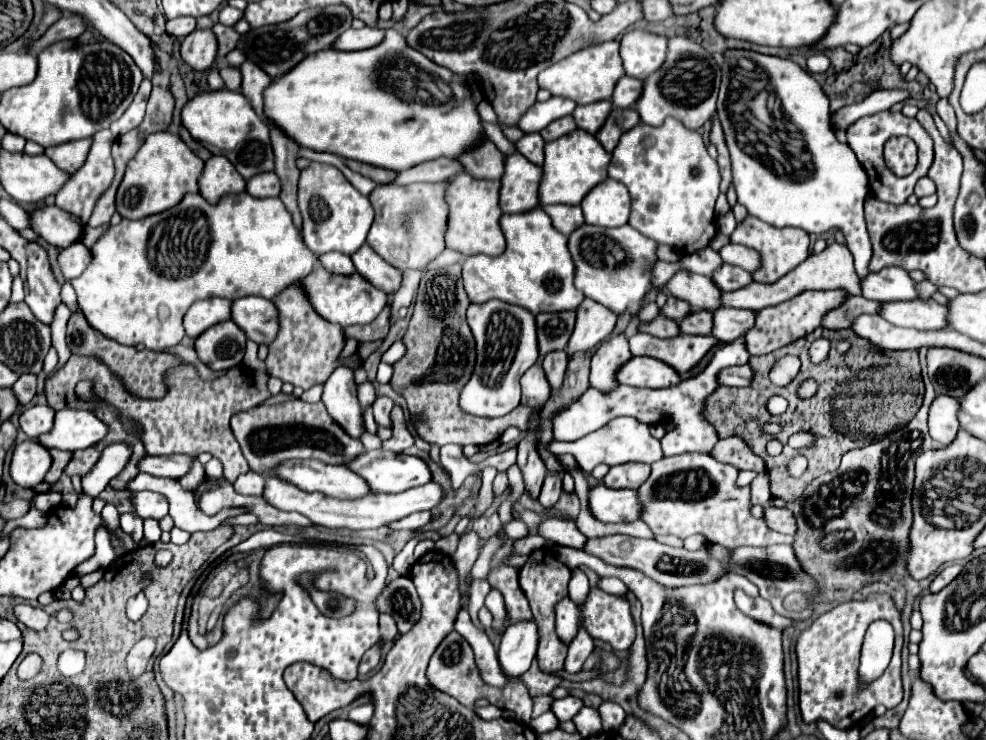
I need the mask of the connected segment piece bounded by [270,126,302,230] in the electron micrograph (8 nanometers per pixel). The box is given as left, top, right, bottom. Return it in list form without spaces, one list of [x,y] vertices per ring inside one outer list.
[[[270,126],[270,138],[272,138],[272,148],[274,148],[274,160],[276,160],[274,172],[278,174],[280,184],[282,184],[278,198],[284,202],[286,210],[292,214],[296,228],[302,230],[302,218],[300,218],[300,210],[296,204],[296,186],[298,186],[298,174],[300,174],[296,168],[296,152],[300,150],[300,146],[274,126]]]

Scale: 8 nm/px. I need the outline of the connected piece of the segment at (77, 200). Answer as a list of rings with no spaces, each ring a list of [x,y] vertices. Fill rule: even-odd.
[[[108,130],[96,132],[92,154],[88,154],[86,164],[70,176],[68,184],[64,184],[64,188],[60,188],[60,192],[56,192],[56,206],[70,212],[72,216],[76,216],[82,224],[88,222],[88,218],[94,210],[94,204],[100,198],[100,192],[104,192],[110,186],[112,178],[114,178],[114,162],[112,162],[111,155],[112,142],[114,142],[112,132],[108,132]]]

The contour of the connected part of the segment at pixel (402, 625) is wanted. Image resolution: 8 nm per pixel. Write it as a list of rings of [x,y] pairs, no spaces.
[[[398,576],[388,582],[382,594],[376,598],[378,612],[392,614],[398,630],[404,634],[414,626],[414,620],[420,616],[420,598],[408,576]]]

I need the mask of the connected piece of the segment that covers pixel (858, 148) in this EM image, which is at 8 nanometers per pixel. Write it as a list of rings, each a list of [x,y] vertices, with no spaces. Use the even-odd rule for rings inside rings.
[[[884,110],[884,112],[878,112],[878,114],[872,114],[872,116],[866,116],[866,118],[860,118],[856,120],[848,130],[846,130],[846,138],[848,138],[848,146],[854,150],[854,154],[858,156],[860,164],[864,166],[866,174],[868,174],[868,182],[870,182],[870,192],[882,200],[882,202],[888,202],[888,204],[904,204],[908,200],[908,196],[914,192],[914,184],[928,174],[928,168],[932,166],[932,160],[934,160],[934,148],[932,148],[932,138],[928,136],[928,132],[918,124],[916,118],[906,118],[902,112],[890,112],[890,110]],[[890,136],[910,136],[916,146],[918,146],[918,166],[916,170],[910,174],[910,176],[904,176],[904,178],[898,178],[894,176],[888,166],[884,164],[884,158],[882,158],[882,146],[884,142],[890,138]]]

